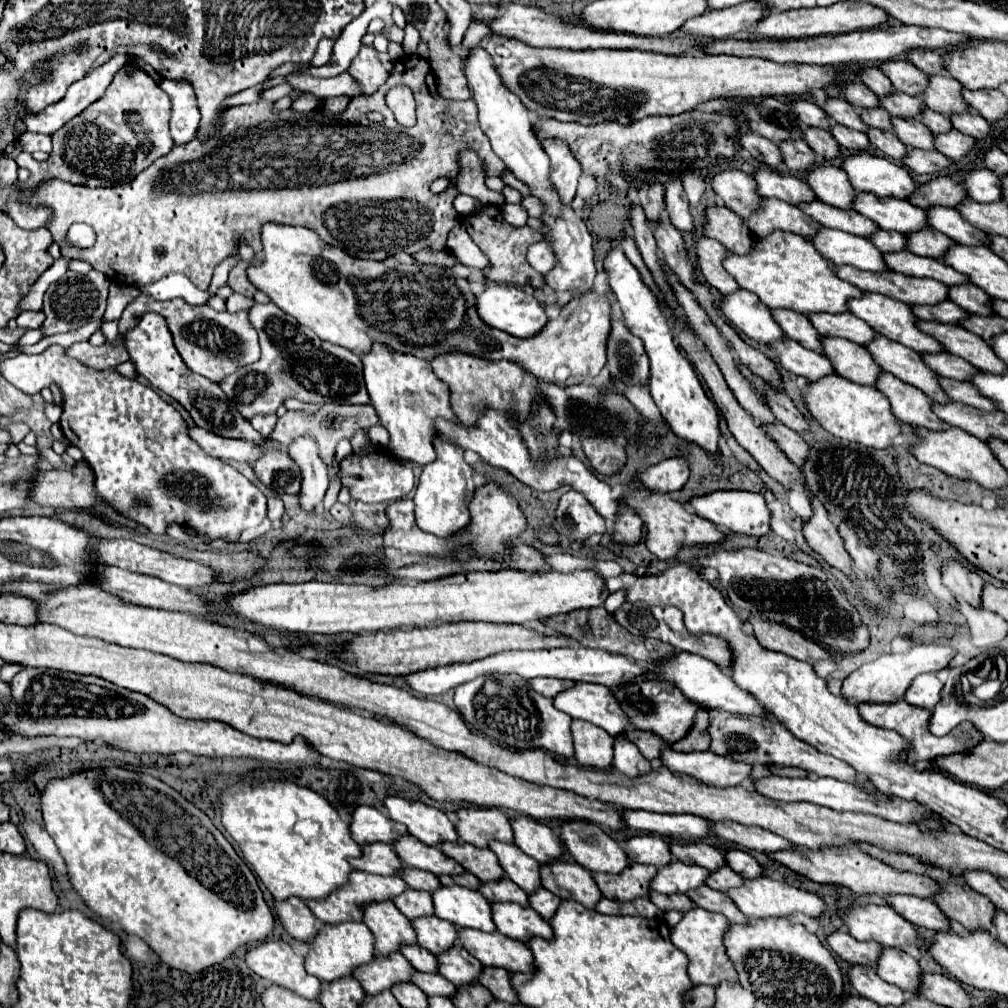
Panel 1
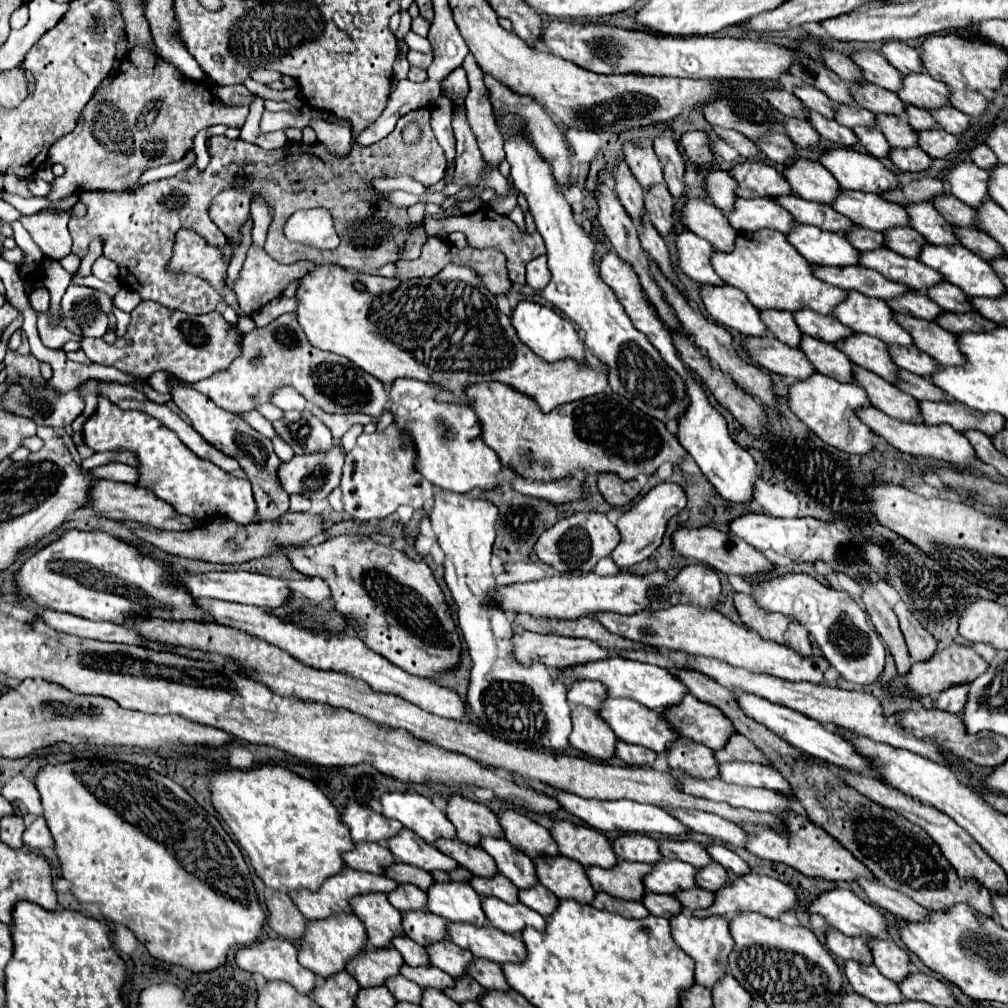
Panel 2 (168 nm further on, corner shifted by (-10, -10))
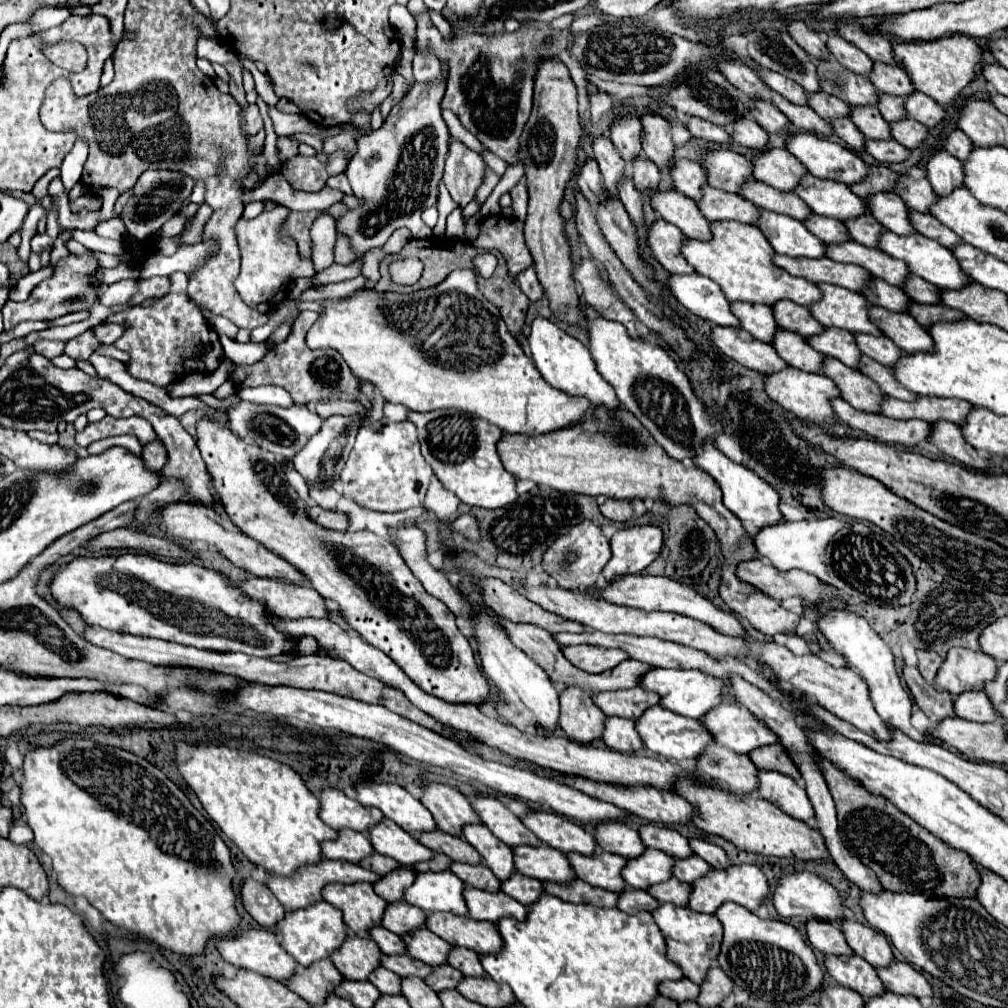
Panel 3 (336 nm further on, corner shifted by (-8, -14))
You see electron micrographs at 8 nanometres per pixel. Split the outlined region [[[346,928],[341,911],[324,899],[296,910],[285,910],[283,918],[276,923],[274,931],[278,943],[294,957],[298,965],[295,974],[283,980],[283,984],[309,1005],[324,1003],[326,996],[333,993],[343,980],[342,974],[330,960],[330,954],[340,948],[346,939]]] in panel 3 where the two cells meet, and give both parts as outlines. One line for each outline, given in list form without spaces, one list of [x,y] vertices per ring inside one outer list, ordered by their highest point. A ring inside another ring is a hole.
[[[323,899],[310,906],[285,910],[274,931],[280,946],[294,957],[298,966],[305,967],[316,960],[330,957],[332,951],[340,948],[347,937],[346,928],[341,911]]]
[[[330,957],[316,960],[312,964],[298,966],[295,974],[283,980],[289,990],[296,992],[309,1005],[324,1003],[329,993],[343,980],[342,974],[336,969]]]

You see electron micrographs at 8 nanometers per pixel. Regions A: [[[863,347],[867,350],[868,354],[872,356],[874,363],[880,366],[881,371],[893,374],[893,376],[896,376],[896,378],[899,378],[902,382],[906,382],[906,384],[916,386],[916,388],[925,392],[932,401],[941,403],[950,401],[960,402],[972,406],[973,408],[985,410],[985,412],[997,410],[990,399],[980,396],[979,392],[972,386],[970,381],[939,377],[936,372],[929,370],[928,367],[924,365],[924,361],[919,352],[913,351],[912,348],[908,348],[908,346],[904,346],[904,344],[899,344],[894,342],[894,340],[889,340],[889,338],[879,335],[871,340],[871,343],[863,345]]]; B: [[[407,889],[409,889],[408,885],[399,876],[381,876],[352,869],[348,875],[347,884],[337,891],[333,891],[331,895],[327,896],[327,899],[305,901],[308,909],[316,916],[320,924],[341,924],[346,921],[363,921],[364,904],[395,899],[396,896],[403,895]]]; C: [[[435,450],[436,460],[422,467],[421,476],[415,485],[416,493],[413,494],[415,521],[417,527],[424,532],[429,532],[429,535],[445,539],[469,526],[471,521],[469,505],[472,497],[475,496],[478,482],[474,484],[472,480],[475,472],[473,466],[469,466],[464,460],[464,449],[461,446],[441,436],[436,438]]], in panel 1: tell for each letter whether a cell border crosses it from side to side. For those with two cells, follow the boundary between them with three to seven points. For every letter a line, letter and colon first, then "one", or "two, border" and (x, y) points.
A: two, border (938, 376), (937, 383), (939, 387), (951, 400)
B: one
C: one

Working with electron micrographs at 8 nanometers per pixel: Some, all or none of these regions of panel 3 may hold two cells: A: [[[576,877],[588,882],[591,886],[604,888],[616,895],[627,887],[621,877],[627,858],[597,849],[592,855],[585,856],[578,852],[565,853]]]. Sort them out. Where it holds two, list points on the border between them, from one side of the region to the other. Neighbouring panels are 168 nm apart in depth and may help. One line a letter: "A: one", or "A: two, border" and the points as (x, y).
A: one

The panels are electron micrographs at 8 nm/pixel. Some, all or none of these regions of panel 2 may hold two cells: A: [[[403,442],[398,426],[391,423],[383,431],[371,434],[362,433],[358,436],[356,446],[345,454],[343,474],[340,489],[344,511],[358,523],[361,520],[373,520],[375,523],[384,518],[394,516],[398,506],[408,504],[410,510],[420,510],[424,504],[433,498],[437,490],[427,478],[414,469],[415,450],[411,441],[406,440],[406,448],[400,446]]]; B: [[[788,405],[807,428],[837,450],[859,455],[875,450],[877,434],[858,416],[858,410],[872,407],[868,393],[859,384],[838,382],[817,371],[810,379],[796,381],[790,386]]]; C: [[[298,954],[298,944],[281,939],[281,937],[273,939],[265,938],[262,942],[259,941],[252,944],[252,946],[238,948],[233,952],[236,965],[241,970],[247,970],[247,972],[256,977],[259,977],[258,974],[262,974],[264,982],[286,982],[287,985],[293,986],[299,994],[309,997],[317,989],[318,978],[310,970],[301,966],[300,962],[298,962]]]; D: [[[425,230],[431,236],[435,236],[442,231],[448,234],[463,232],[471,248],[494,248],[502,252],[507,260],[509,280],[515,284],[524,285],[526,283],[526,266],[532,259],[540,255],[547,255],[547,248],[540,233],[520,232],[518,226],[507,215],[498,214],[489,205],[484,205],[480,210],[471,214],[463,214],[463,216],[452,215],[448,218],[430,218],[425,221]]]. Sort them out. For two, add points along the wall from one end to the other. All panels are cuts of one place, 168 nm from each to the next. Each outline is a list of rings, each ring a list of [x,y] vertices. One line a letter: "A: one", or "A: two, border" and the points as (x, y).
A: one
B: one
C: one
D: one

